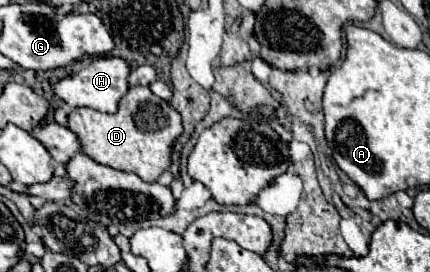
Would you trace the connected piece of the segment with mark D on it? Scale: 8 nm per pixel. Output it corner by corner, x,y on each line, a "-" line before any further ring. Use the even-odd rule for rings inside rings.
131,87
119,101
117,113
101,113
89,107
77,107
67,115
67,127
77,135
81,149
93,161
135,173
147,183
169,167
171,145
181,135
181,115
161,97
153,95
149,87

